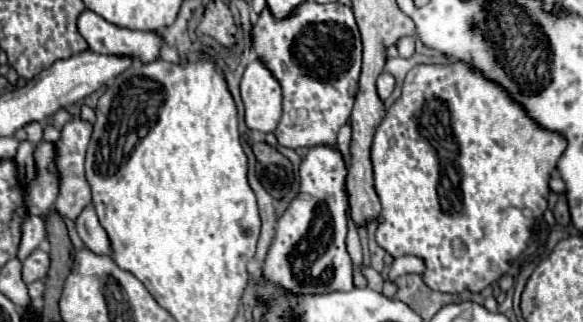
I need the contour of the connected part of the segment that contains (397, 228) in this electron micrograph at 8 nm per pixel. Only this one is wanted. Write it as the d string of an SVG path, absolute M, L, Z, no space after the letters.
M446 62L446 64L420 64L412 68L404 80L402 96L388 108L386 118L378 126L374 134L374 144L372 144L372 164L374 164L374 186L376 194L382 204L382 214L380 214L380 224L376 230L376 240L378 244L392 254L394 258L404 256L404 254L414 254L420 256L426 262L424 270L424 282L438 292L462 292L462 290L472 290L480 292L488 284L496 282L506 270L508 270L508 260L520 256L530 240L532 226L534 222L542 216L542 212L548 208L548 180L550 174L556 168L558 158L566 150L566 138L560 132L546 130L536 124L526 112L522 104L518 104L506 88L502 88L498 82L488 80L482 72L474 70L468 62Z

